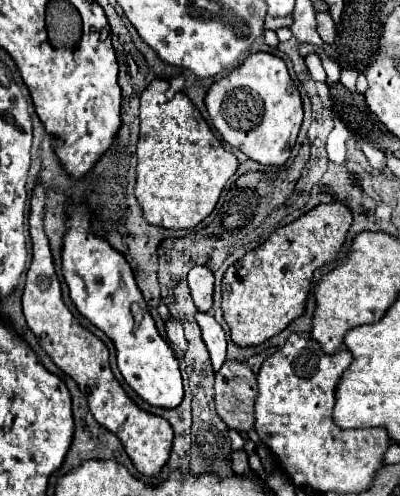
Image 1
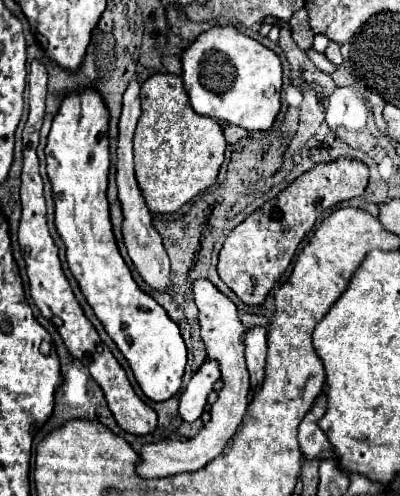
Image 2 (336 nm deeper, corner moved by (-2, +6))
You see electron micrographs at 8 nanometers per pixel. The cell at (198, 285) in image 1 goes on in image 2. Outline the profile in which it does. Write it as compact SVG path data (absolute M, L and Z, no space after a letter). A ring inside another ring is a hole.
M198 279L194 283L192 293L194 293L194 301L198 305L198 321L200 321L206 355L208 355L208 359L212 359L220 365L220 379L224 385L218 393L218 401L210 407L210 421L192 439L186 439L186 441L162 439L156 443L146 443L140 449L140 453L138 453L140 461L136 463L136 473L140 477L168 477L174 473L202 469L208 461L212 461L214 457L218 457L222 453L228 439L236 433L238 425L242 423L246 407L248 407L250 381L248 381L248 369L246 369L246 361L244 361L244 343L240 339L246 329L238 319L238 309L208 279Z

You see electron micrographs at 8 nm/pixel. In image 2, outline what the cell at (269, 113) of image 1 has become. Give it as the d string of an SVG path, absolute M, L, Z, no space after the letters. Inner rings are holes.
M214 25L180 53L182 79L196 113L250 131L268 131L280 111L282 65L274 51L232 25Z

